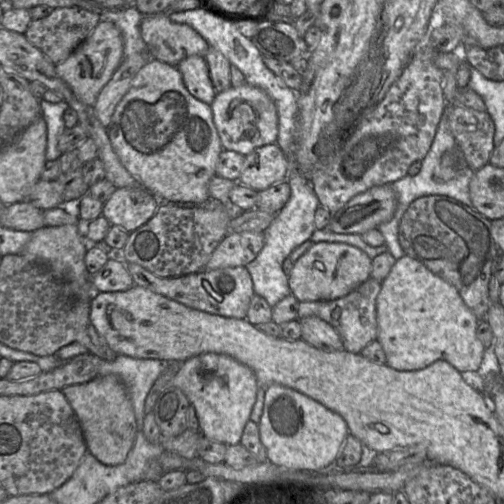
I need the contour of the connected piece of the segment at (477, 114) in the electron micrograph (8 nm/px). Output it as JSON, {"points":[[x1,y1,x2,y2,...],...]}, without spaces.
{"points":[[448,104,451,133,462,150,468,167,477,171,489,162,495,148,494,122,487,111,477,111,461,104]]}

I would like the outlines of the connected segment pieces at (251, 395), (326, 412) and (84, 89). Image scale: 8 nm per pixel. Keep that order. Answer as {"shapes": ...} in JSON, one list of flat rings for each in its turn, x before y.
{"shapes":[[[206,353,183,362,170,386,182,390,194,406,203,436,227,446,240,444,259,388,257,377,249,367,227,355]],[[272,384,266,388,259,434,268,461,273,464,289,469,322,470,334,466,349,429,341,415,316,400,291,388]],[[101,20,66,60,55,65,55,71,81,102,93,106,98,94,121,63,123,48,123,38,116,25]]]}

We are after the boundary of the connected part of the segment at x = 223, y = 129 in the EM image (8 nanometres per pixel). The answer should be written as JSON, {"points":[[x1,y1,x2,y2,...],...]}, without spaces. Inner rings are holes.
{"points":[[244,84,216,94,210,105,213,122,224,150,238,152,244,156,254,149,276,143,278,137,278,113,273,100,262,89]]}

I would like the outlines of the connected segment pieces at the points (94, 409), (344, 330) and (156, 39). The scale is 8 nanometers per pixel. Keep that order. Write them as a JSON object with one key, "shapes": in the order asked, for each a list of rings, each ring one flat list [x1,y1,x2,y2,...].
{"shapes":[[[98,375,89,382,69,385,61,391,81,425,87,450,104,465,122,464,137,434,133,405,124,383,116,375]],[[370,277,348,295,333,301,304,301,299,303,298,319,316,316,332,325,341,337,344,349,360,353,369,343,377,340,378,322,376,300,381,282]],[[167,13,144,15,140,34,147,45,148,57,171,66,189,56,204,57,208,43,193,28,173,22]]]}

